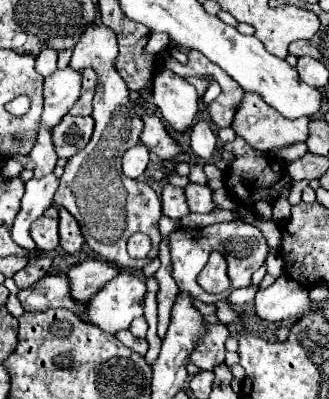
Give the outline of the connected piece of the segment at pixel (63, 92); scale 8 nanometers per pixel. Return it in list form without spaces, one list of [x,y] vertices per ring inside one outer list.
[[[72,67],[56,69],[44,79],[44,113],[40,127],[56,127],[56,123],[72,109],[82,89],[82,73]]]

